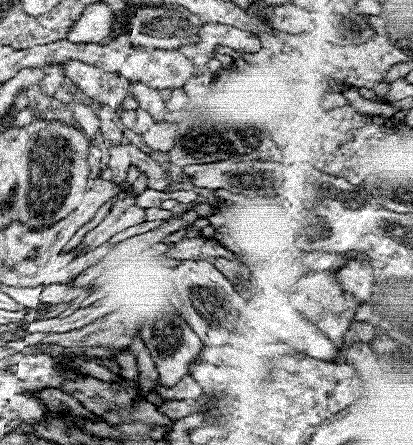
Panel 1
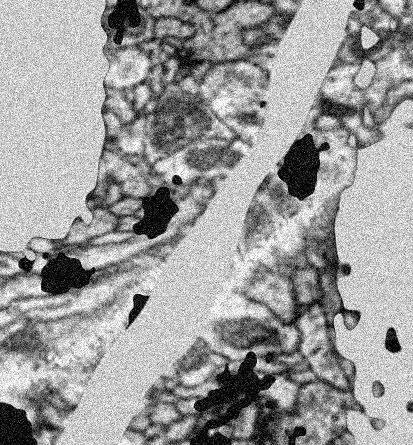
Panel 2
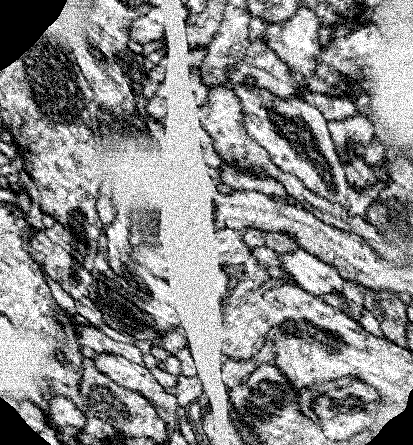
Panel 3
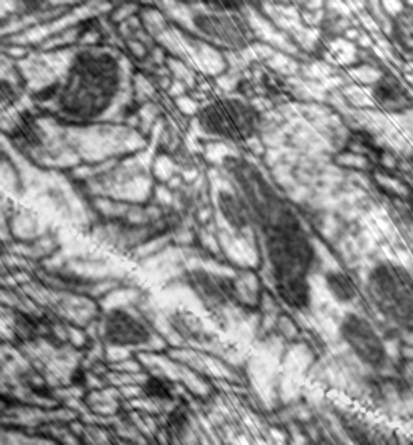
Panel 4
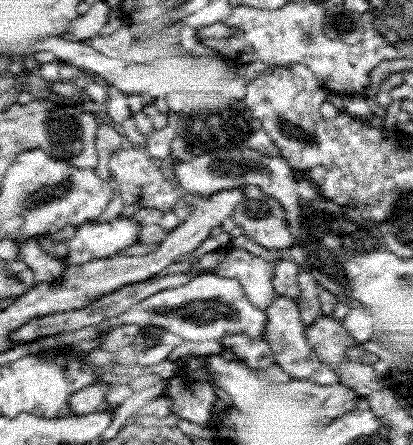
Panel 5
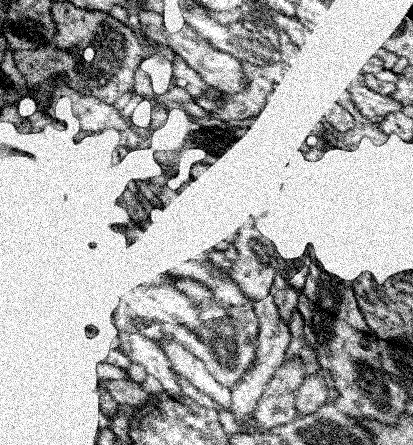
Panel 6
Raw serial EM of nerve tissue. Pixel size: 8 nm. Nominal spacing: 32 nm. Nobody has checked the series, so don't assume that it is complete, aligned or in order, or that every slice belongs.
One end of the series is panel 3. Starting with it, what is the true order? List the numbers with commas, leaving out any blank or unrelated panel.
3, 5, 2, 1, 4, 6

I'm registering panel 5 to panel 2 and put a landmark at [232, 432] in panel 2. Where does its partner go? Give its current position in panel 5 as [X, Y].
[182, 409]

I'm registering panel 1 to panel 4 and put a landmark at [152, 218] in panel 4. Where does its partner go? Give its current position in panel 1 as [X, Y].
[160, 225]

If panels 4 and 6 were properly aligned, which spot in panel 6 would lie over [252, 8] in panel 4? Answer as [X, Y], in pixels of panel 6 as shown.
[286, 31]

